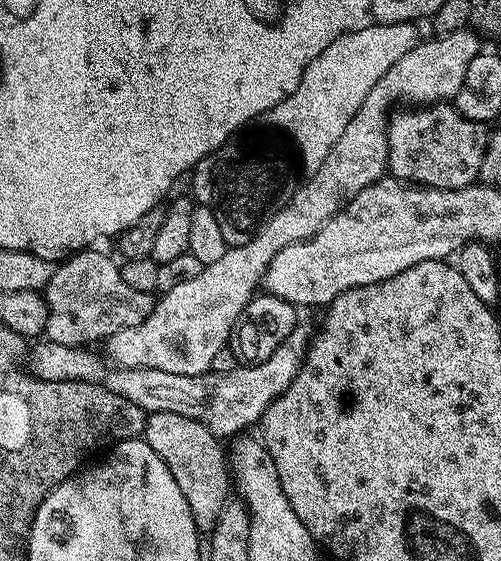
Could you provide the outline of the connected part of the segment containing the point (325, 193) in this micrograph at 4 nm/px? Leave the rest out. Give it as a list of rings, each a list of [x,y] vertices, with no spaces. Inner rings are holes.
[[[459,28],[457,32],[446,32],[436,34],[431,37],[421,39],[419,44],[414,46],[378,82],[372,84],[370,94],[362,98],[362,106],[358,106],[358,114],[354,114],[347,124],[346,130],[342,130],[338,142],[330,146],[330,154],[326,154],[326,162],[318,166],[316,172],[307,177],[305,184],[301,183],[292,197],[282,206],[272,217],[263,224],[246,242],[237,248],[229,248],[218,262],[210,262],[204,266],[202,274],[191,282],[181,282],[174,286],[174,290],[163,293],[155,301],[152,313],[146,317],[138,326],[126,326],[118,330],[118,334],[108,337],[106,347],[108,347],[107,359],[118,368],[145,368],[146,370],[164,370],[166,374],[190,374],[197,376],[211,369],[214,357],[218,350],[229,347],[232,339],[232,327],[238,322],[238,314],[252,297],[257,295],[261,287],[266,270],[270,262],[274,262],[274,254],[278,250],[286,250],[294,242],[309,240],[318,230],[322,230],[324,223],[334,214],[338,214],[345,204],[352,199],[366,186],[374,182],[383,180],[388,172],[388,122],[390,113],[397,106],[427,106],[437,102],[448,102],[456,97],[458,90],[462,90],[462,82],[466,78],[466,66],[474,62],[474,58],[482,50],[482,40],[477,33],[468,28]]]

